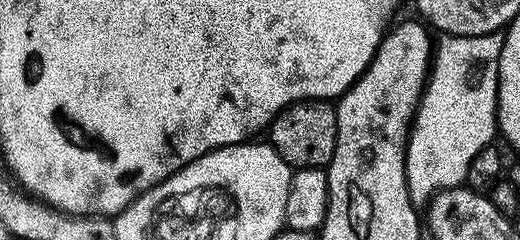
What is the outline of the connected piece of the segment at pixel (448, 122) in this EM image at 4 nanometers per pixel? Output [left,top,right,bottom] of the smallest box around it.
[404,35,503,206]

